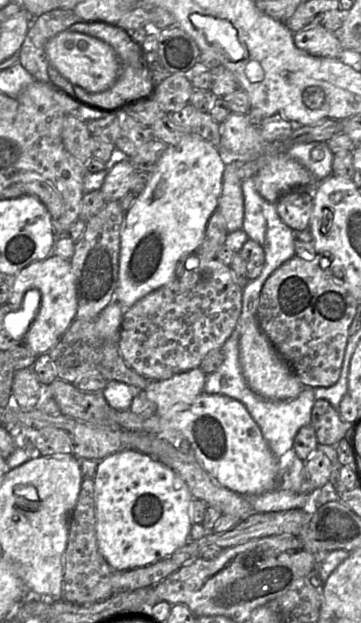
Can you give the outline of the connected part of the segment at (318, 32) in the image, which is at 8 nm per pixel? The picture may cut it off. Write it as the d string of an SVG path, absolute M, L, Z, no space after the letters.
M321 24L294 33L293 41L297 48L317 57L340 59L344 51L337 36Z

